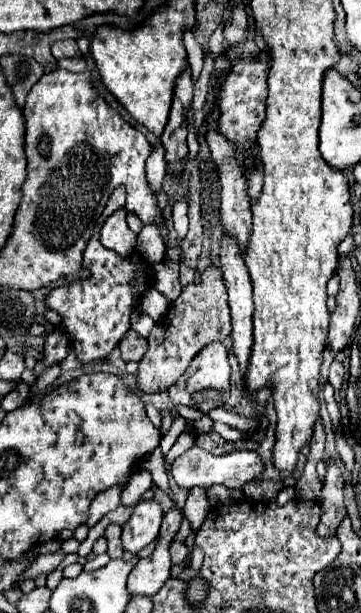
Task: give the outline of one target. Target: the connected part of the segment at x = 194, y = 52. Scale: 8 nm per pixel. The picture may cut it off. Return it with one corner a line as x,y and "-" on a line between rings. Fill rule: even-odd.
186,30
183,33
183,43
187,50
187,60
191,67
192,80
195,81
203,68
204,60
202,50
196,42
191,30

